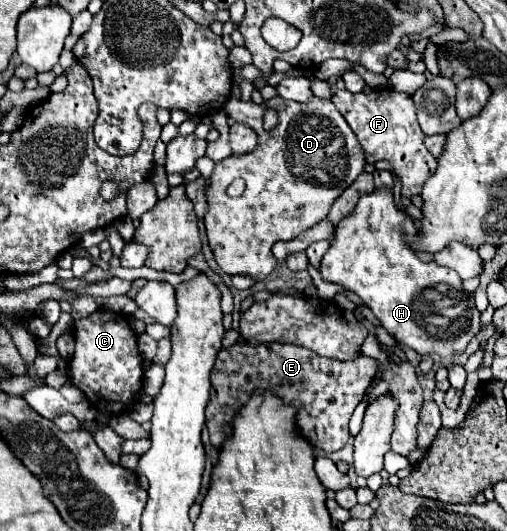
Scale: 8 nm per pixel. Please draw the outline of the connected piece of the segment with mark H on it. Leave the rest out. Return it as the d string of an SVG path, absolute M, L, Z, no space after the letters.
M379 187L373 193L367 193L359 199L355 211L341 219L335 227L335 235L331 239L331 247L323 255L321 275L329 283L337 283L347 287L375 313L385 331L397 339L401 345L411 347L413 351L427 355L437 353L441 357L451 357L455 353L465 351L469 341L479 333L479 311L475 307L473 295L467 293L461 285L461 277L437 263L423 263L403 241L403 235L415 235L415 223L411 217L397 209L393 201L393 191L389 187Z

